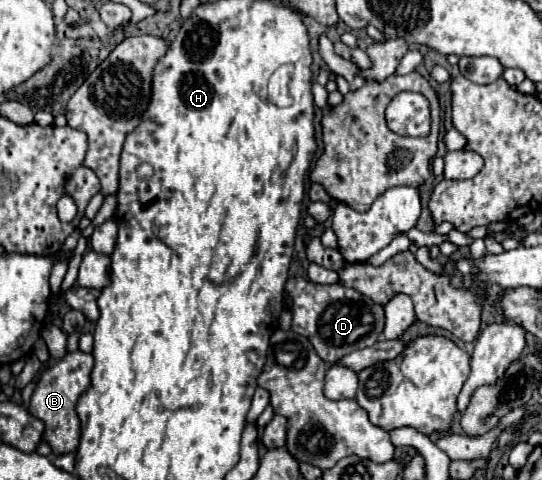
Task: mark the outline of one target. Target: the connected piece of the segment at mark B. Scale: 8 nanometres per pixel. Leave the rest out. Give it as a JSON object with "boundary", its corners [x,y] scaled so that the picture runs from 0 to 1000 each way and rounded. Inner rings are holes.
{"boundary":[[[138,731],[138,735],[124,735],[116,748],[90,760],[83,773],[76,773],[68,790],[68,806],[57,827],[54,860],[83,881],[79,919],[90,923],[101,948],[135,944],[146,927],[149,881],[138,860],[138,844],[142,844],[142,831],[168,806],[168,785],[164,785],[168,769],[172,769],[172,740]]]}

